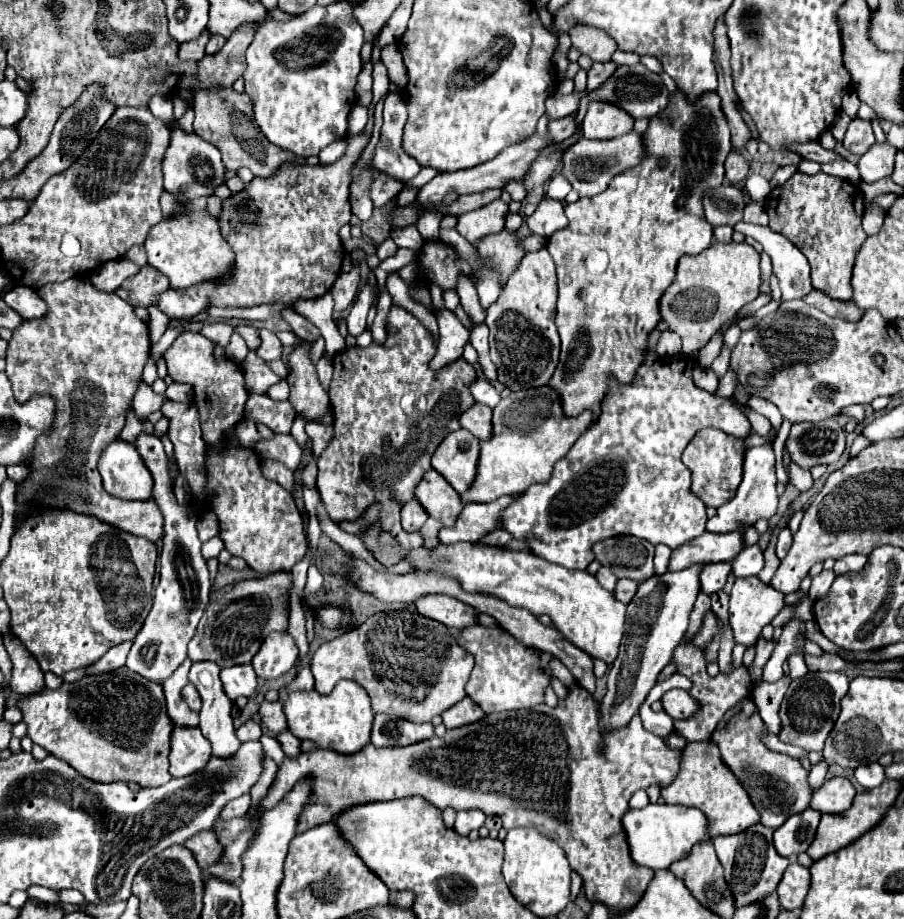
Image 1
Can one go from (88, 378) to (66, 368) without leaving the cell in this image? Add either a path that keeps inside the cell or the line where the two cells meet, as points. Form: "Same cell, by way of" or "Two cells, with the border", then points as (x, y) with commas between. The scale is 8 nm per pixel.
Same cell, by way of (78, 368)

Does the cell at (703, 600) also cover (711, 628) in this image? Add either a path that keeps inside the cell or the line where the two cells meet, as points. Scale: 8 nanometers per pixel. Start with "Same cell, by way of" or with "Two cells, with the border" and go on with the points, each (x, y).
Two cells, with the border (690, 643), (690, 641), (693, 640), (693, 638), (700, 632), (700, 627), (704, 622), (705, 616), (711, 612)

